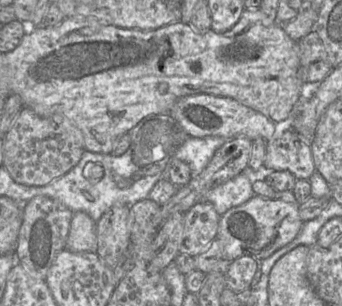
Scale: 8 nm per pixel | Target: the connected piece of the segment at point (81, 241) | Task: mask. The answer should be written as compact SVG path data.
M81 211L74 212L65 249L74 253L96 251L96 222L88 214Z

